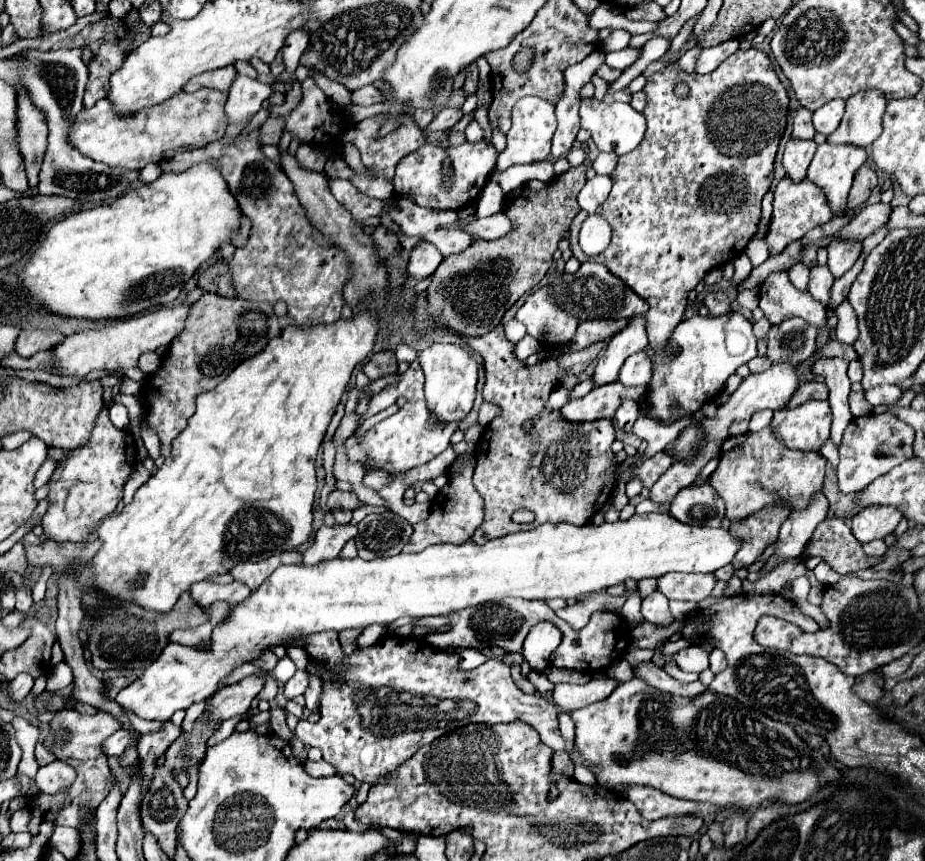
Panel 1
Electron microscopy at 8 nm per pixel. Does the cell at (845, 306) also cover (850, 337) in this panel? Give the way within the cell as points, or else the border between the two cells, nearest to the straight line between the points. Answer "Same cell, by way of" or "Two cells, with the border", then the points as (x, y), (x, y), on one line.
Same cell, by way of (844, 322)

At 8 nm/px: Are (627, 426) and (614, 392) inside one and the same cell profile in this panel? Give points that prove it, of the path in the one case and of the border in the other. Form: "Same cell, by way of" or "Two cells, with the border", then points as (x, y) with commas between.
Two cells, with the border (613, 421), (617, 409), (619, 409), (619, 407), (624, 402), (626, 402), (627, 399), (641, 401)

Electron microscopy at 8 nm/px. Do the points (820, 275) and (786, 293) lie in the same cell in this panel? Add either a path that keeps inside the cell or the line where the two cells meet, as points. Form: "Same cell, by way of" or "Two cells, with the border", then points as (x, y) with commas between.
Two cells, with the border (807, 293), (811, 294), (812, 298), (817, 299), (819, 303), (822, 303), (824, 306), (827, 307)

